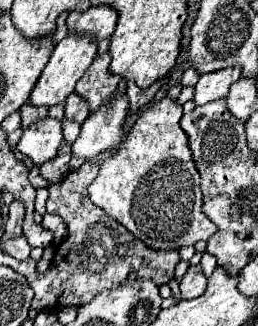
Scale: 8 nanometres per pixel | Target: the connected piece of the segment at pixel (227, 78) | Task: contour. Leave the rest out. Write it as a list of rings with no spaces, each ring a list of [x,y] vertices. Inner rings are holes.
[[[230,67],[230,69],[222,69],[210,75],[202,75],[200,81],[194,87],[194,103],[196,105],[204,105],[216,99],[224,99],[230,85],[234,81],[240,79],[240,69],[238,67]]]

